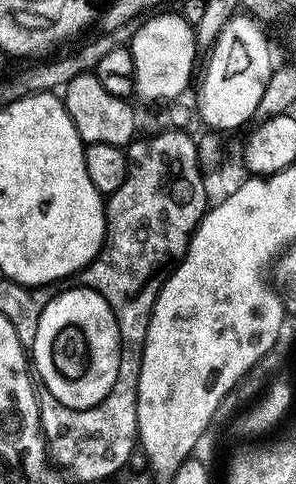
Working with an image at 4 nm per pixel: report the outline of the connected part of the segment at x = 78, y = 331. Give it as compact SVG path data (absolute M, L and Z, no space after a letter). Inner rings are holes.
M76 286L68 292L56 291L51 301L45 306L45 310L41 310L41 322L37 322L37 338L33 338L33 346L29 349L29 360L33 365L33 372L38 383L42 387L43 384L47 387L48 394L61 407L71 408L70 411L76 413L97 407L105 398L105 394L109 394L109 390L115 388L117 370L121 366L122 349L123 343L117 326L117 318L109 302L105 302L105 298L97 294L97 290ZM66 336L71 336L71 341L68 342L67 348L62 348L59 340L65 339Z

